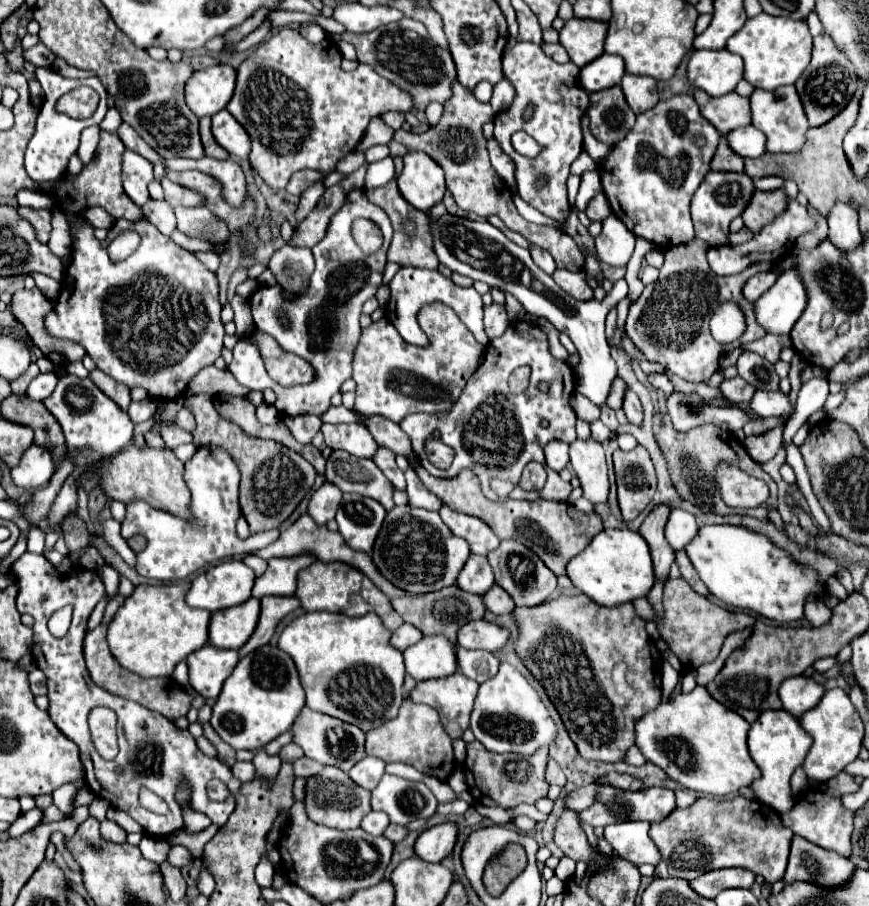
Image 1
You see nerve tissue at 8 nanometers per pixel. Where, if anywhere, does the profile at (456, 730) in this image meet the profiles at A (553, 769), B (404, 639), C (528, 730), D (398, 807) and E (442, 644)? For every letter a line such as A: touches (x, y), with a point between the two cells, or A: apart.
A: apart
B: apart
C: touches (473, 706)
D: apart
E: touches (437, 677)

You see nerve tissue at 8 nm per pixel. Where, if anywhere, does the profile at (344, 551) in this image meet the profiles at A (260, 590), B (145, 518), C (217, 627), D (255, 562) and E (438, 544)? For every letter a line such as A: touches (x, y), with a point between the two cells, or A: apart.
A: touches (293, 556)
B: touches (266, 545)
C: apart
D: touches (258, 555)
E: touches (389, 580)

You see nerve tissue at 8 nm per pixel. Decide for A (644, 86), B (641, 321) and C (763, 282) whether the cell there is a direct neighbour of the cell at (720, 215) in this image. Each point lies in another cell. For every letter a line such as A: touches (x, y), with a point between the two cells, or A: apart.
A: apart
B: touches (701, 240)
C: apart

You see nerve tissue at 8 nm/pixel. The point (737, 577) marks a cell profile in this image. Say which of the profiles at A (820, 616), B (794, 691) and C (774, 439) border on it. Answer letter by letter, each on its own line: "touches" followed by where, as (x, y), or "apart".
A: touches (803, 603)
B: apart
C: apart

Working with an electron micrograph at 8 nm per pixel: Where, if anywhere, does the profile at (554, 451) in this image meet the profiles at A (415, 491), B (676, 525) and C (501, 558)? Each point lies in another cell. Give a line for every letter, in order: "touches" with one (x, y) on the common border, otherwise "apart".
A: apart
B: apart
C: apart

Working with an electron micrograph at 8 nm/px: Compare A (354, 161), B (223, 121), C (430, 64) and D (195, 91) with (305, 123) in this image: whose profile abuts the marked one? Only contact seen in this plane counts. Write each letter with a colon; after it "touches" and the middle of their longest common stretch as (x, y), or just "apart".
A: touches (344, 157)
B: touches (243, 129)
C: touches (388, 80)
D: touches (233, 90)

